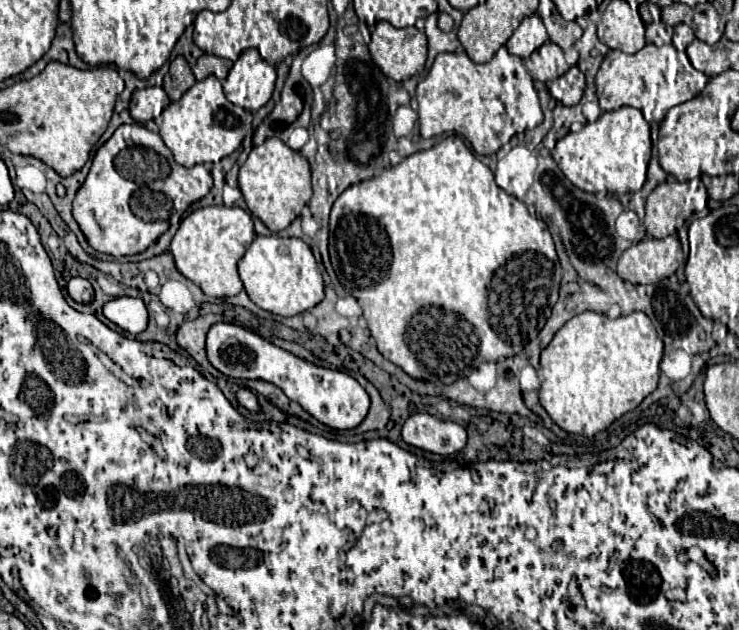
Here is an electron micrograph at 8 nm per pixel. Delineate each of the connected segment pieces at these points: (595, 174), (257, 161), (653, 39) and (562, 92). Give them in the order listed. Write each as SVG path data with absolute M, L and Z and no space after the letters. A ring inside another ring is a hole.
M621 106L613 112L603 112L597 122L585 124L579 132L569 132L551 150L561 172L581 190L597 194L629 194L641 190L651 158L649 124L637 108Z
M267 138L261 146L255 146L245 160L245 164L239 170L239 188L243 192L247 208L273 232L285 230L305 208L305 204L311 198L311 170L309 162L295 150L291 150L287 144L283 144L279 138Z
M652 22L646 25L645 39L647 43L653 43L656 46L669 44L672 42L673 27L664 22Z
M571 66L561 78L549 84L549 94L563 106L579 104L585 90L585 76L577 66Z

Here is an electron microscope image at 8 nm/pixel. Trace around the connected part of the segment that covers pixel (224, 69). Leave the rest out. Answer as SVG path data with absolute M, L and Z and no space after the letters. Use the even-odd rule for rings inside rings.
M203 54L203 56L195 62L195 66L193 66L193 74L195 74L197 80L203 80L203 78L207 78L207 76L211 76L211 74L217 76L219 80L225 80L227 74L229 74L229 70L231 70L231 66L233 66L231 60L223 60L223 58L219 58L219 56Z

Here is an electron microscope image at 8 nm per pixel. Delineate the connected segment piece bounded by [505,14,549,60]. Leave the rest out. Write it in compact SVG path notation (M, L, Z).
M537 14L527 16L519 28L513 32L513 36L507 40L507 50L519 58L529 58L529 54L533 54L539 46L543 46L549 40L545 26L541 22L541 18Z

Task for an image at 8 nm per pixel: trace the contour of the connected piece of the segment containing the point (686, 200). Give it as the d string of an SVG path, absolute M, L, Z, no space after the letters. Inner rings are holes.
M668 175L663 184L659 184L649 196L645 204L646 237L665 238L682 227L685 220L696 212L707 208L709 196L699 178L688 182L677 182L673 175Z

